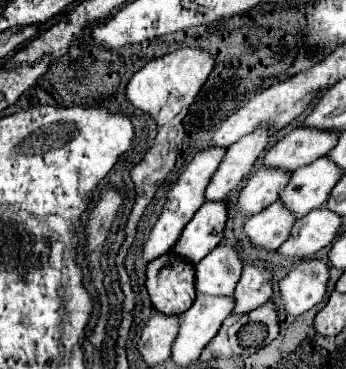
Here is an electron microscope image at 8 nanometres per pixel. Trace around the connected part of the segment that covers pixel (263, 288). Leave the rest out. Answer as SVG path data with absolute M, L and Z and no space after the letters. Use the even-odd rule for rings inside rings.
M245 266L241 280L235 286L235 306L231 314L249 314L251 310L263 306L273 294L271 272L259 266Z

